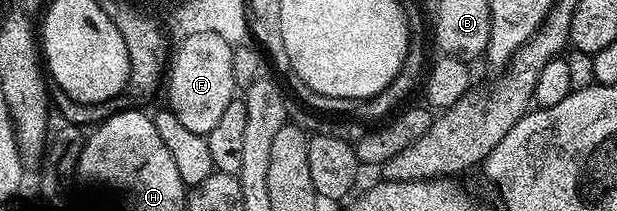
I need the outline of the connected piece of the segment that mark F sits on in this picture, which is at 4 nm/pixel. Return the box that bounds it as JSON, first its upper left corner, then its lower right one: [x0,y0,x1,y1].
[166,30,237,136]

